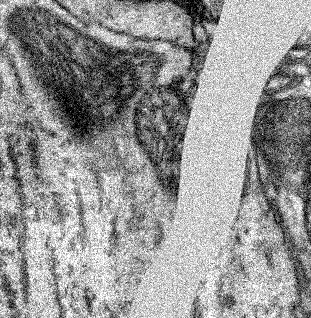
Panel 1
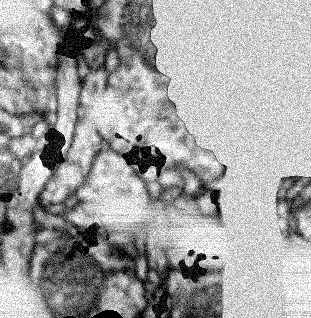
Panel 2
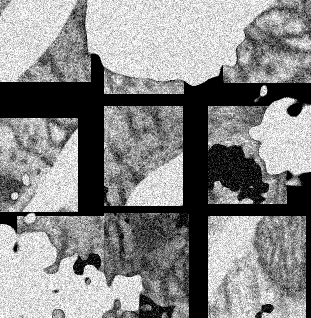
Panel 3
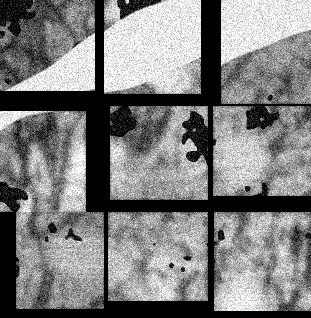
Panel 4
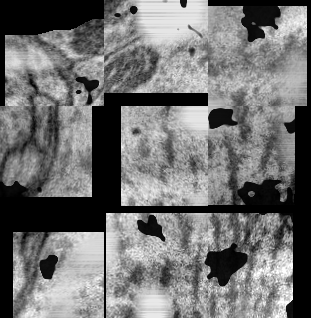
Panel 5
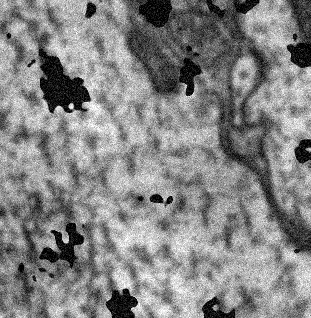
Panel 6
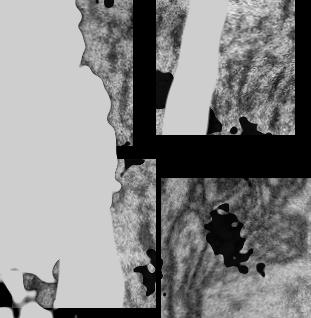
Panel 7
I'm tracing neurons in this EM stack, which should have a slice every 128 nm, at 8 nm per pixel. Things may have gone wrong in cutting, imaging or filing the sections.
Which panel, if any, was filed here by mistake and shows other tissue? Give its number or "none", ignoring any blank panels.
2

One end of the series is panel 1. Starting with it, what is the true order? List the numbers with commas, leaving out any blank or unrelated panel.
1, 3, 4, 5, 7, 6

